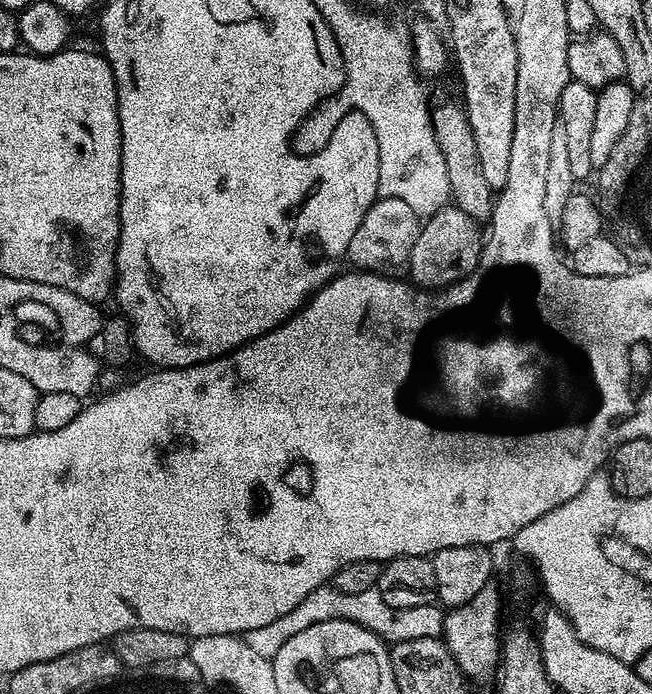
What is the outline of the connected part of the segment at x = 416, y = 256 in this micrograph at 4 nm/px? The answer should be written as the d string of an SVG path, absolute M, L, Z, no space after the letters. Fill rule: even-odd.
M445 206L439 208L433 216L427 217L421 223L418 242L414 242L414 250L410 250L410 258L406 265L406 272L409 272L411 283L421 288L441 288L445 284L452 284L461 276L467 275L475 270L480 263L480 249L482 247L481 225L470 214L466 214L461 208Z

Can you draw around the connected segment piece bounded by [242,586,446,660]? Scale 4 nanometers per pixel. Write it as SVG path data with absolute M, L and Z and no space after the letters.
M325 586L316 588L290 614L282 614L282 618L274 618L270 626L258 626L258 630L250 630L243 633L242 639L246 646L257 654L262 654L263 658L271 660L282 650L282 646L294 634L306 630L306 626L314 626L318 622L330 622L331 620L345 620L374 634L378 634L380 639L389 645L398 642L410 642L416 638L440 638L444 635L444 618L446 612L439 603L427 604L426 606L410 606L409 608L391 608L382 602L382 594L377 588L365 590L362 594L342 594L336 588Z

